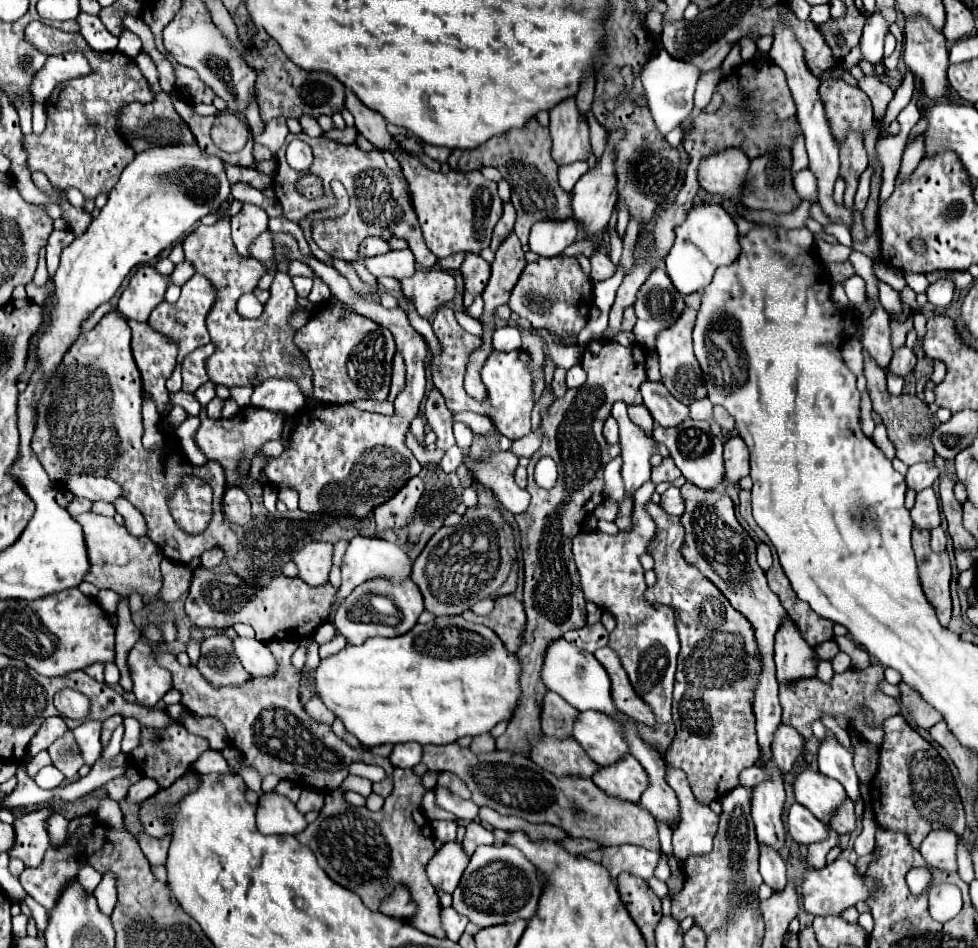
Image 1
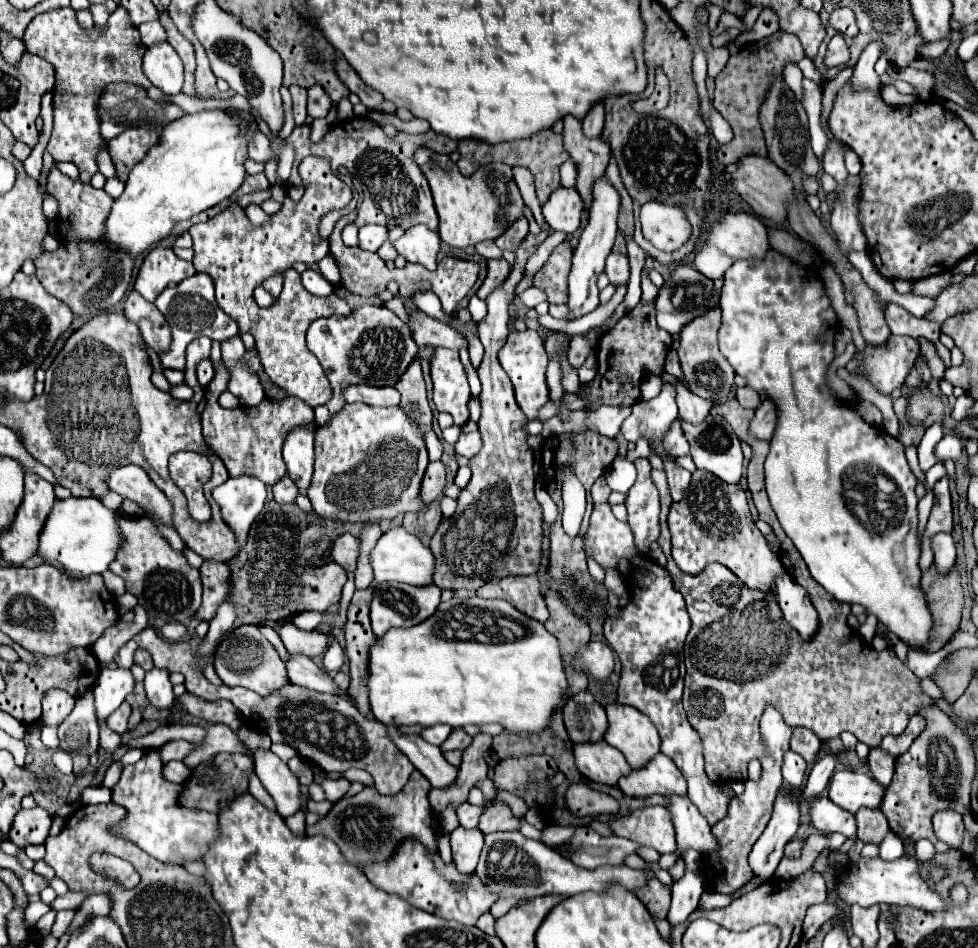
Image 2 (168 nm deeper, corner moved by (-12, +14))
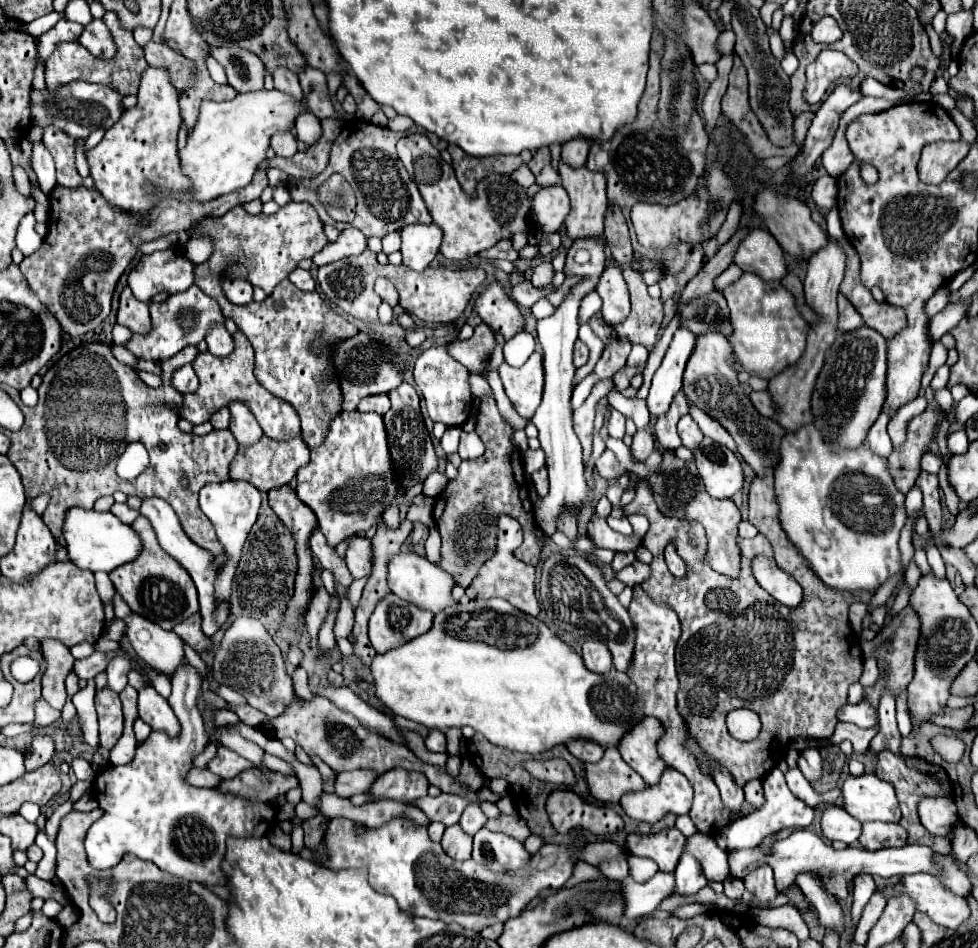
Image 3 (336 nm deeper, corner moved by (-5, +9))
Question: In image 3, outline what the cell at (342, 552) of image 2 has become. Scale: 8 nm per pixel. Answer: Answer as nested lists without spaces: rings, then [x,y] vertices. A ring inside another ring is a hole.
[[[354,537],[346,551],[346,565],[354,579],[370,575],[372,569],[372,543],[366,537]]]

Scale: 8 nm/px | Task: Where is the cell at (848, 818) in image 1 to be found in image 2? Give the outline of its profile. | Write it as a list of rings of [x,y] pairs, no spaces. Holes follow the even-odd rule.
[[[859,808],[859,812],[855,812],[855,820],[857,820],[857,838],[863,842],[879,844],[889,830],[887,818],[879,808],[877,810]]]

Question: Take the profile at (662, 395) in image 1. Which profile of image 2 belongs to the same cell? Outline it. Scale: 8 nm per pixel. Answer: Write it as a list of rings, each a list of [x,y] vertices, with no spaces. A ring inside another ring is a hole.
[[[664,372],[661,380],[675,386],[677,406],[679,406],[679,418],[681,418],[681,420],[699,424],[699,422],[709,414],[709,410],[711,410],[713,404],[715,404],[715,400],[703,400],[703,398],[695,396],[679,378],[675,378],[675,376],[671,376],[671,374]]]

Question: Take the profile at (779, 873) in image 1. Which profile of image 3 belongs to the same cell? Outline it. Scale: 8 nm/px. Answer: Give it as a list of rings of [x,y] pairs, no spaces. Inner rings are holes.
[[[808,829],[794,831],[790,837],[776,841],[768,851],[756,849],[744,849],[744,851],[732,851],[728,853],[730,861],[730,875],[744,879],[750,871],[754,871],[758,865],[770,865],[774,871],[775,885],[778,892],[782,892],[784,887],[792,885],[798,873],[812,871],[816,873],[828,891],[832,891],[840,901],[848,897],[846,883],[854,879],[858,873],[870,873],[870,875],[880,875],[880,877],[892,877],[892,875],[912,875],[912,873],[930,873],[934,877],[942,877],[942,867],[934,863],[934,851],[924,845],[904,845],[896,849],[878,849],[878,851],[866,851],[866,849],[854,849],[846,847],[844,851],[838,851],[824,843],[818,835],[814,835]]]

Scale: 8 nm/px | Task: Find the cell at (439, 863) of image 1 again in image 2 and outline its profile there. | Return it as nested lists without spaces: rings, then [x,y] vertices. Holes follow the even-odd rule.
[[[455,828],[451,832],[451,850],[453,850],[453,864],[459,872],[471,874],[479,862],[479,852],[483,848],[483,834],[479,828],[465,830]]]

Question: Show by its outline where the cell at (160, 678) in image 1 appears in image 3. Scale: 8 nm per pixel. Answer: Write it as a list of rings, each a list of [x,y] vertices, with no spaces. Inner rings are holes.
[[[146,687],[138,695],[140,719],[152,727],[152,731],[166,731],[168,737],[180,735],[180,723],[164,697],[160,697],[152,687]]]

